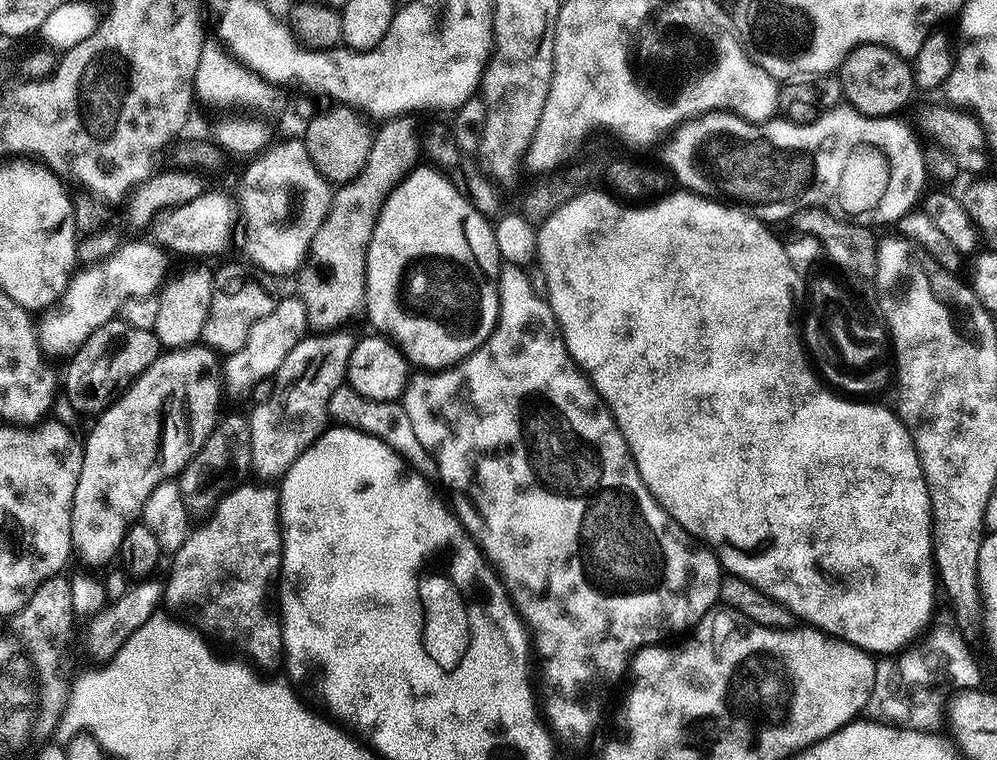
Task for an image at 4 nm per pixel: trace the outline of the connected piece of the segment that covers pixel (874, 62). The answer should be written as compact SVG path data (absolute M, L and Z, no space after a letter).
M860 44L845 58L843 64L838 69L840 78L840 90L843 99L853 108L857 108L862 114L867 116L891 116L895 117L899 108L904 108L911 98L912 92L916 88L916 83L912 77L911 63L905 57L899 56L894 50L890 50L881 44Z

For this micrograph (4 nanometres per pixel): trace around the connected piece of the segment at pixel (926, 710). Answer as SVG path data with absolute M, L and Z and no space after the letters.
M951 623L935 624L923 633L921 644L913 643L895 654L877 659L880 661L872 676L872 689L866 692L869 721L890 724L894 728L909 728L915 732L931 732L939 729L939 724L941 727L949 693L981 687L980 664L972 657L964 641L965 633Z

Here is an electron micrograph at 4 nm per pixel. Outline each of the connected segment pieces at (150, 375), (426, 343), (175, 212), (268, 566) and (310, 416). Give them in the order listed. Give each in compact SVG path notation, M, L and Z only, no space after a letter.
M207 346L161 351L158 359L95 417L96 425L82 440L81 473L70 510L72 551L80 555L82 563L92 568L111 565L126 530L141 519L154 486L176 480L202 450L202 442L216 429L221 411L221 372L217 353Z
M416 166L406 177L396 185L396 188L386 198L385 204L374 226L373 236L368 246L366 258L365 294L363 311L368 314L368 320L373 324L375 331L381 336L387 336L397 348L403 352L409 365L420 370L443 370L459 364L478 346L490 338L490 334L496 325L496 319L500 313L500 299L498 298L498 282L500 281L500 269L502 261L498 254L498 242L494 242L494 227L489 217L483 216L462 193L453 186L451 180L443 171L432 166Z
M206 190L194 198L194 202L160 213L151 225L151 239L169 253L177 252L180 256L216 256L227 250L236 228L236 218L238 222L238 208L233 197L231 200L220 192Z
M260 482L238 484L216 503L205 520L208 521L201 528L193 527L189 531L186 542L182 542L180 549L171 557L172 569L168 572L168 580L163 581L162 600L165 605L168 603L167 611L172 614L184 611L189 616L187 619L209 637L221 636L237 644L257 669L265 670L279 665L284 651L280 618L274 607L284 549L284 543L280 540L279 491Z
M346 332L310 334L296 343L273 377L274 390L270 398L261 404L251 405L252 412L247 413L251 475L257 481L283 480L300 453L306 451L329 427L328 402L334 391L345 383L350 354L356 341Z

